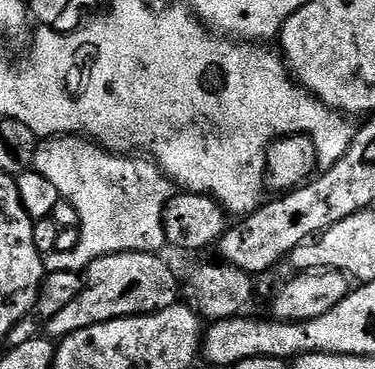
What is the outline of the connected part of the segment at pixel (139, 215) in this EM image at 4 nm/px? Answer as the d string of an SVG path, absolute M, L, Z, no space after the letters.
M59 135L57 137L47 137L39 140L34 146L34 163L32 166L37 173L44 175L44 179L48 179L48 183L52 183L52 187L56 187L59 198L63 201L70 201L72 207L76 207L76 215L78 216L78 242L72 251L67 253L53 252L45 258L44 264L51 273L59 273L60 271L68 271L69 273L81 274L96 259L106 257L110 253L153 253L159 252L158 248L166 245L166 236L164 235L164 227L162 226L162 216L164 215L164 207L168 203L168 199L172 195L172 182L153 160L135 159L130 155L115 155L101 147L93 140L83 139L77 135Z

